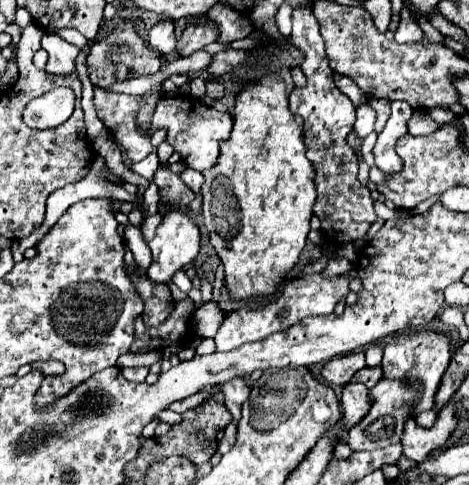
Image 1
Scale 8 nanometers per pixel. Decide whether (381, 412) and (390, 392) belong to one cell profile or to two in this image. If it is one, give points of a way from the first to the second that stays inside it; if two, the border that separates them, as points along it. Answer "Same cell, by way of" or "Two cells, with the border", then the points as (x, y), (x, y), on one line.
Same cell, by way of (388, 402)

